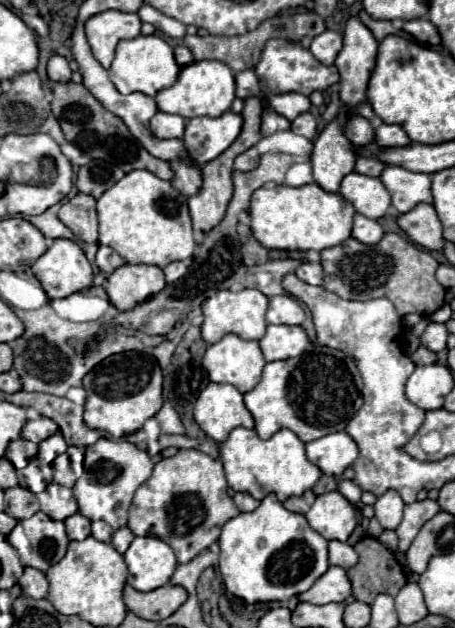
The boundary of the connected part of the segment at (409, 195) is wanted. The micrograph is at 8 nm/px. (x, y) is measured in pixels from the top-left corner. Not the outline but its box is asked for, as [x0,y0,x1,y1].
[379,165,433,213]

